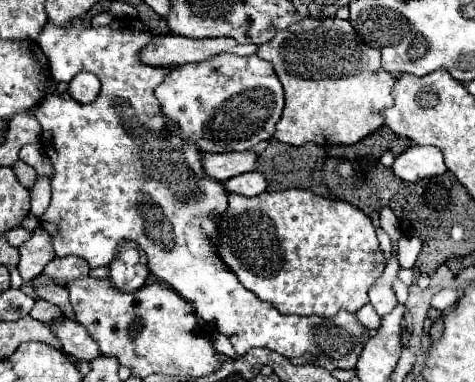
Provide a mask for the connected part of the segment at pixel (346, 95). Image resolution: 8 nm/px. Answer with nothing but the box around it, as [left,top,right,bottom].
[258,18,396,146]

